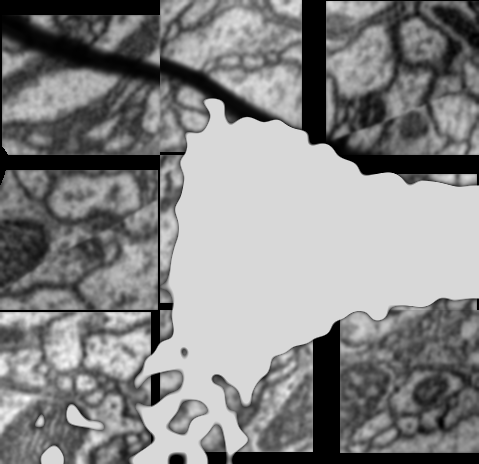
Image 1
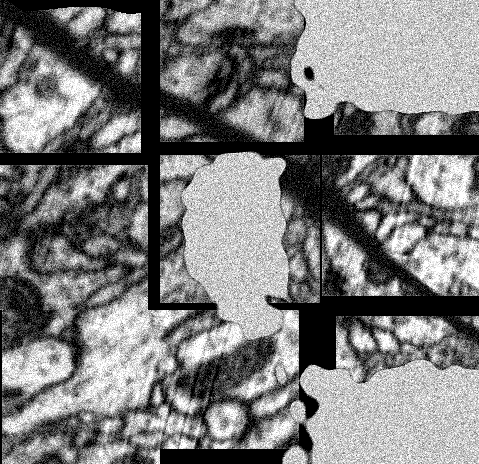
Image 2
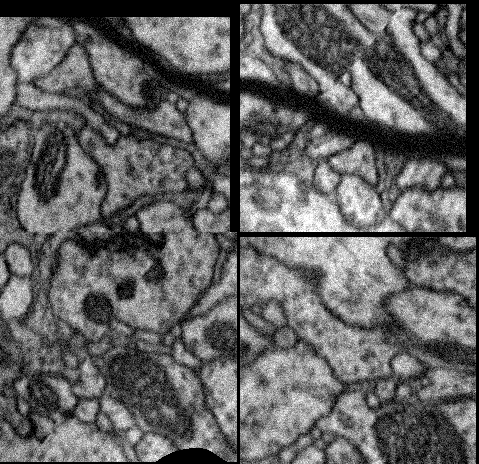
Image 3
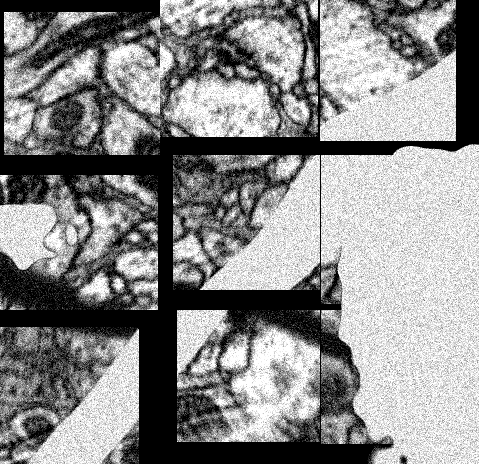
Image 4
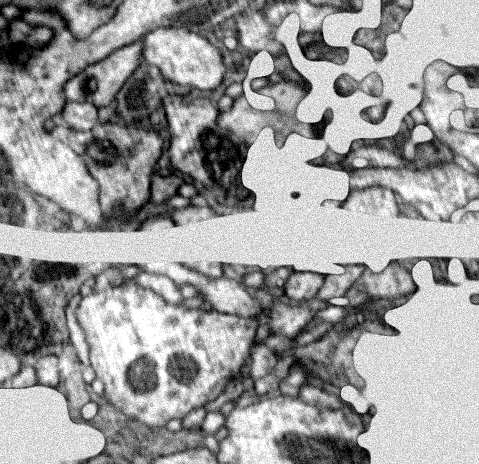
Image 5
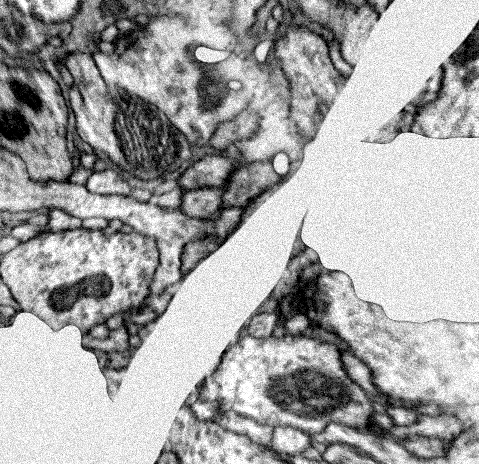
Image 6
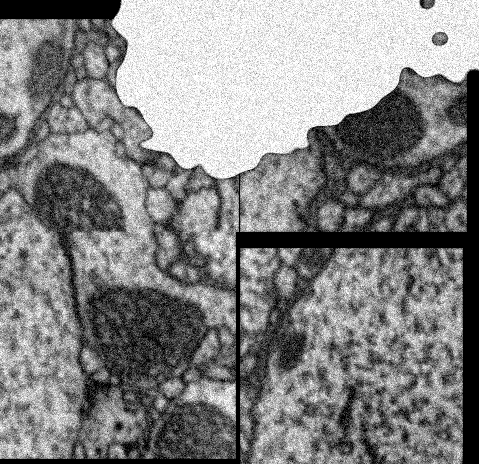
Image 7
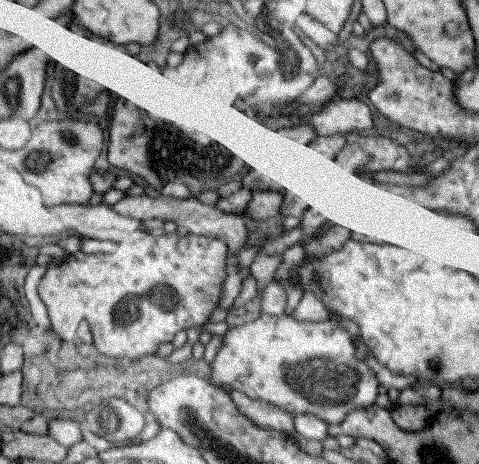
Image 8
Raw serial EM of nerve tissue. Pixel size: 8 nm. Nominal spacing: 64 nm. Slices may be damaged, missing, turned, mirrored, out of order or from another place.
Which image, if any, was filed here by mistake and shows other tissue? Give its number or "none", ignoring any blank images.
7

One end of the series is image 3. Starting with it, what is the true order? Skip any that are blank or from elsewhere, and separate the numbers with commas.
3, 1, 4, 2, 5, 8, 6

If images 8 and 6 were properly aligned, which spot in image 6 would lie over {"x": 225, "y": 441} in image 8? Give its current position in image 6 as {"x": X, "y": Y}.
{"x": 206, "y": 459}

